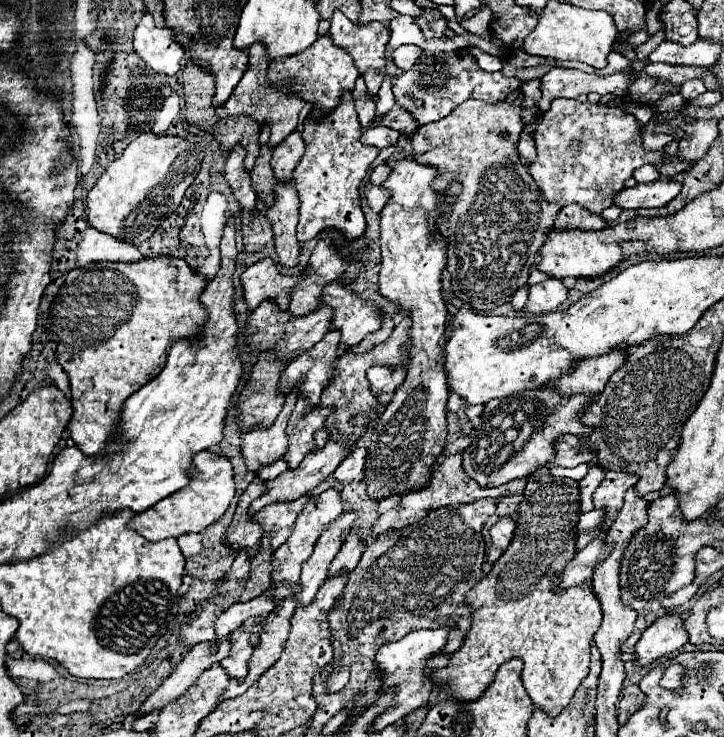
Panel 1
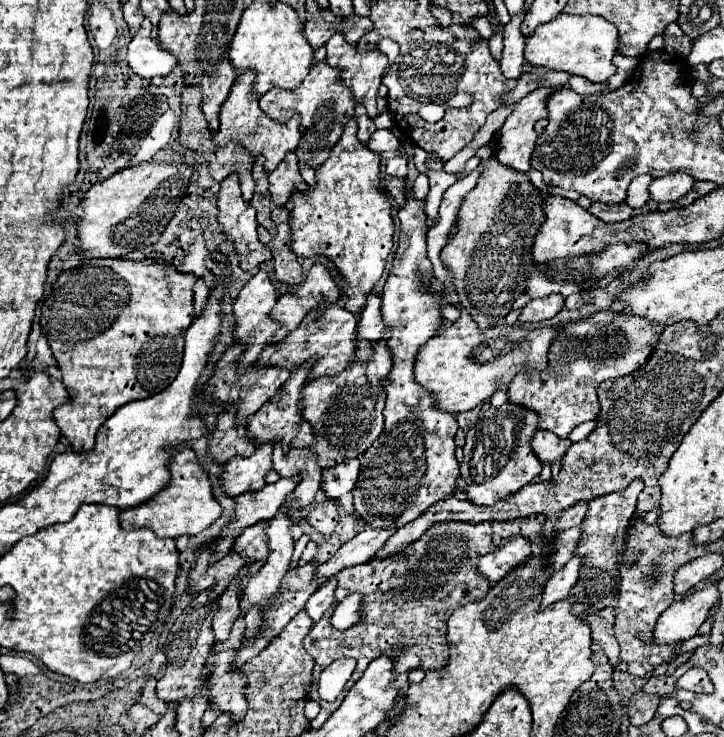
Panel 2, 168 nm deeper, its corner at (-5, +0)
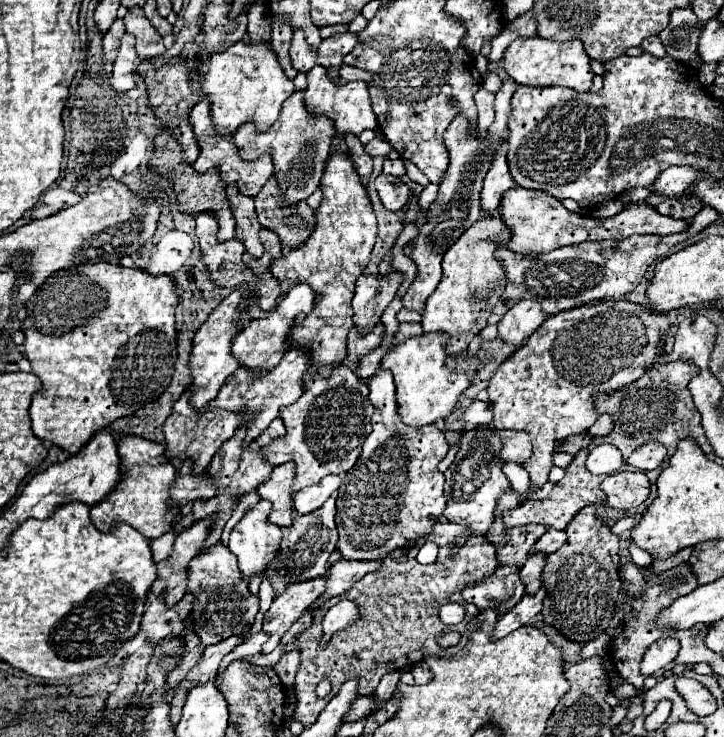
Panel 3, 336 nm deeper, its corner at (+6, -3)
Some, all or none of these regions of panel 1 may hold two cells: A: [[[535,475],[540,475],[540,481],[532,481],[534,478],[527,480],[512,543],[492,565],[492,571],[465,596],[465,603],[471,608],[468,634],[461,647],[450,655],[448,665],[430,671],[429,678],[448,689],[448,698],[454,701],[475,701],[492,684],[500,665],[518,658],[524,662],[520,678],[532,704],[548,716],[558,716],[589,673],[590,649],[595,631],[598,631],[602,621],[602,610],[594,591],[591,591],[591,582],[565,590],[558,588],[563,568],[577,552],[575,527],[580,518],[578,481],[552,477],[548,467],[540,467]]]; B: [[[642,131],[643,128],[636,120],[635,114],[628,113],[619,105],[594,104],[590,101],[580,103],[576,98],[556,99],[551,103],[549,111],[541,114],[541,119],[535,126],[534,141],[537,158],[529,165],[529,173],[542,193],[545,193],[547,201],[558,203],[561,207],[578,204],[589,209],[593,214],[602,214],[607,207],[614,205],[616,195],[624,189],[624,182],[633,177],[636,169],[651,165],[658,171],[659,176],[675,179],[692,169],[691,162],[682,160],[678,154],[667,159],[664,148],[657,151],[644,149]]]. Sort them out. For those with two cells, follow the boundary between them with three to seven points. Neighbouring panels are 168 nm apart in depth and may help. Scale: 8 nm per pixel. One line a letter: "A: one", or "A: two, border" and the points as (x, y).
A: one
B: one

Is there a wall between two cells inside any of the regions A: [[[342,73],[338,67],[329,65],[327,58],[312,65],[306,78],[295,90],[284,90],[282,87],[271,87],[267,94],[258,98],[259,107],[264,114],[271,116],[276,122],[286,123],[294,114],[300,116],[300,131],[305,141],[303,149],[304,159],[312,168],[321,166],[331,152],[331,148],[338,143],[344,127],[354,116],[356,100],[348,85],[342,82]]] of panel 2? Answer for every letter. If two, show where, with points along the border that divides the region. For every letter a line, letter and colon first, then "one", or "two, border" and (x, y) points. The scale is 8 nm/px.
A: one

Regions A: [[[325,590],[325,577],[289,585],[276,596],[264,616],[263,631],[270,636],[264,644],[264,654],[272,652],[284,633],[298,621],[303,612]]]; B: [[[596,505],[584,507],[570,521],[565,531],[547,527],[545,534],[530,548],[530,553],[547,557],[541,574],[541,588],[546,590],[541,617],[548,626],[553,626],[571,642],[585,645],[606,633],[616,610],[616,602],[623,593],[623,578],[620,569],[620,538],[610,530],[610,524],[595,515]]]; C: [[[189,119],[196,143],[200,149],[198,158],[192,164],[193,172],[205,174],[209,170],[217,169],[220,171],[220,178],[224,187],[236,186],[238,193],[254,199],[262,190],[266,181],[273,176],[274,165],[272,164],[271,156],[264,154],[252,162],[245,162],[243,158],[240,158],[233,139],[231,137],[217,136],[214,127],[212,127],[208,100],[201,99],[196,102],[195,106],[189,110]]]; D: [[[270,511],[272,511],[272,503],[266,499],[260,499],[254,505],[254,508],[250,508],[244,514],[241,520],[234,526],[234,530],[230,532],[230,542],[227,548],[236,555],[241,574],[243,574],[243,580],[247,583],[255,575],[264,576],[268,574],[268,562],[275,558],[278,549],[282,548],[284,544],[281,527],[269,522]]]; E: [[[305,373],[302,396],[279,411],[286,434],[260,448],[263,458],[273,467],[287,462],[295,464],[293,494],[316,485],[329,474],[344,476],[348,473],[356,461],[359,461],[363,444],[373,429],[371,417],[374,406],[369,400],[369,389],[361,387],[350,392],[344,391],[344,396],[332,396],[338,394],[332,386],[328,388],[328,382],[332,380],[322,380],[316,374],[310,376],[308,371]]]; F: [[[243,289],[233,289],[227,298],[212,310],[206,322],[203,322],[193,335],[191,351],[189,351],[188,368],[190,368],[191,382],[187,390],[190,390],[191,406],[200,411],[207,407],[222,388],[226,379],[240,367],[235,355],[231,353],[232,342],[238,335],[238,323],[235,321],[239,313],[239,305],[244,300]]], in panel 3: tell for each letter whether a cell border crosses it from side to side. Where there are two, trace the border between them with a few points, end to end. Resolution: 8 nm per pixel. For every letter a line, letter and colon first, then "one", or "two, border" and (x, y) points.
A: one
B: two, border (565, 531), (566, 539), (562, 545), (546, 556)
C: one
D: one
E: one
F: one

